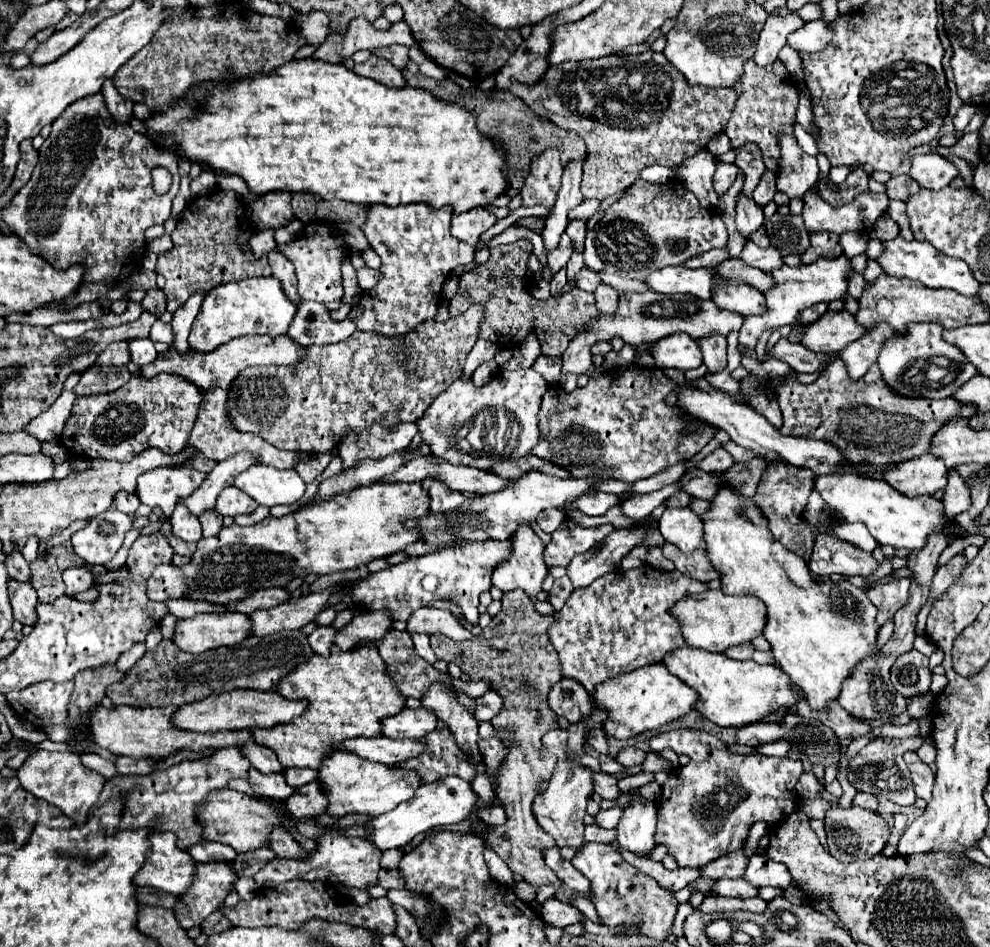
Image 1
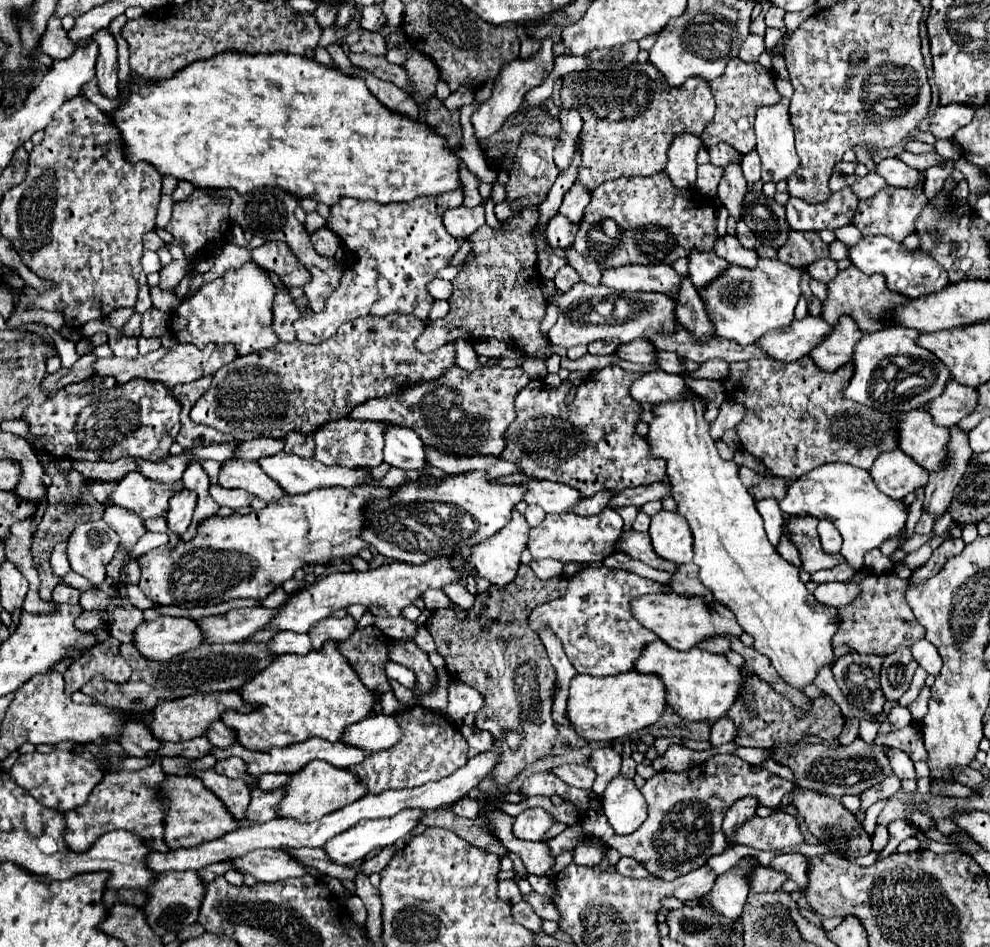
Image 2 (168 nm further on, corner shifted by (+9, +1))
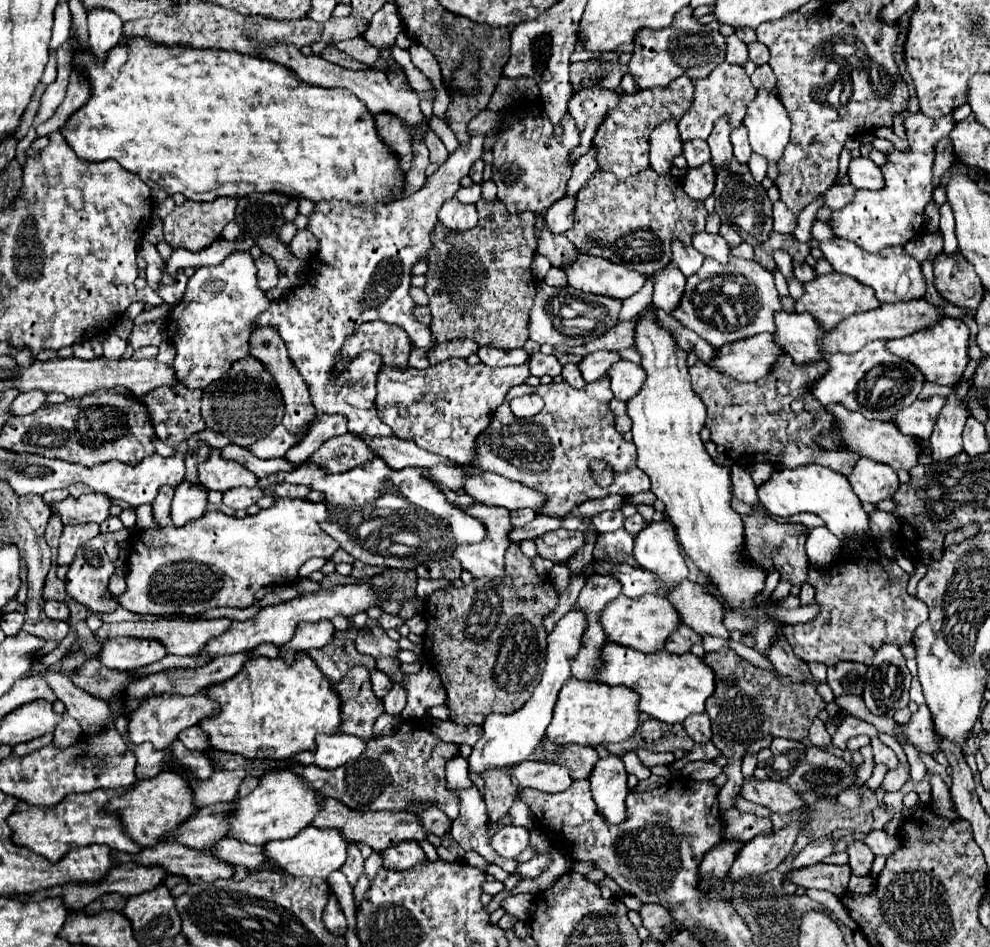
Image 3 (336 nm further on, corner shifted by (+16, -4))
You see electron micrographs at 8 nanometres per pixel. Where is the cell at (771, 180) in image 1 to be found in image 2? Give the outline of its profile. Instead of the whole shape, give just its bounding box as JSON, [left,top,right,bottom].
[743,152,761,184]

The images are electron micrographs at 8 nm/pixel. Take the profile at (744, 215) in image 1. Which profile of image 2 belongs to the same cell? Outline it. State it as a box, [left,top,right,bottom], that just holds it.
[719,166,747,220]

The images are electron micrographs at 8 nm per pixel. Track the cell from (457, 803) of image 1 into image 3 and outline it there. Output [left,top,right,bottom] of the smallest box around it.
[262,827,346,879]

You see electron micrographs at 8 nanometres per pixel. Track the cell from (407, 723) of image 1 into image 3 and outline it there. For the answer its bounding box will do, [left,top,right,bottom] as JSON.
[314,733,364,769]

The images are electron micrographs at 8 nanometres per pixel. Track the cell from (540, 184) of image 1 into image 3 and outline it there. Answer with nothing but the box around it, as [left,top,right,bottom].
[492,105,580,213]

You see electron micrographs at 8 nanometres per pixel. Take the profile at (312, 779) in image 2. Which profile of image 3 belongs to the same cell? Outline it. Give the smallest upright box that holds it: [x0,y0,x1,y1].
[226,771,322,845]

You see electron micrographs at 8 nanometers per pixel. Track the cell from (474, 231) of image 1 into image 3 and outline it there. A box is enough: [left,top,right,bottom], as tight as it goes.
[438,199,478,231]

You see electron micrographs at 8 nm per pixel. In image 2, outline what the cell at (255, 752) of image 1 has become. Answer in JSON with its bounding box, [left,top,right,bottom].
[207,720,237,748]

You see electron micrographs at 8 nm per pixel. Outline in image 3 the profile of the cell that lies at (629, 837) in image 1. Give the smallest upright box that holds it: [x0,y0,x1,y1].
[590,755,626,825]

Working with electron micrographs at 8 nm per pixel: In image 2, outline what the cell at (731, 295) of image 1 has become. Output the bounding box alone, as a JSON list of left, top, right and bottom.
[689,252,727,292]

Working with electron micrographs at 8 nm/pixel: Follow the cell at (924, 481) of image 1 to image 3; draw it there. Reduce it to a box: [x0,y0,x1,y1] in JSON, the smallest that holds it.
[848,457,900,503]

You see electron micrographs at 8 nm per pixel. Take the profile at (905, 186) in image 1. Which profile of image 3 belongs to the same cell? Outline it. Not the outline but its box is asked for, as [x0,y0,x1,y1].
[822,185,856,211]

